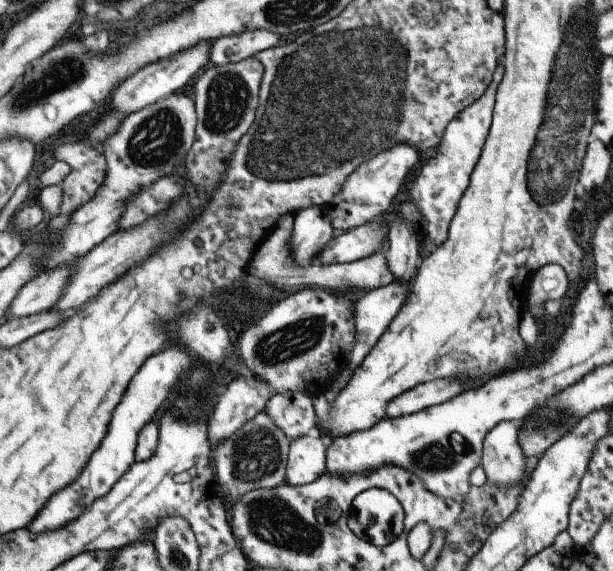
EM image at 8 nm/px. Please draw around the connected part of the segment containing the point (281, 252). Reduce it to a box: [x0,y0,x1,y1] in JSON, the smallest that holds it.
[250,213,393,291]

